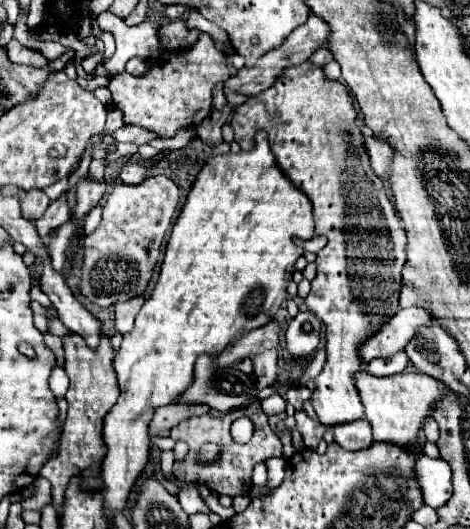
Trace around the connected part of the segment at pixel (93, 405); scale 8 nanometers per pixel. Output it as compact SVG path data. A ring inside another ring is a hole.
M101 331L99 345L95 349L87 347L85 339L75 333L63 335L61 339L65 351L65 371L71 381L69 391L65 395L69 403L69 411L63 423L63 431L57 439L57 447L39 471L39 477L45 477L53 485L53 505L57 507L57 511L59 511L59 499L63 499L63 487L67 487L67 479L77 473L91 475L91 467L95 467L95 463L99 463L99 459L103 457L103 441L101 441L103 417L119 397L115 373L111 371L111 359L115 357L111 349L111 337Z

